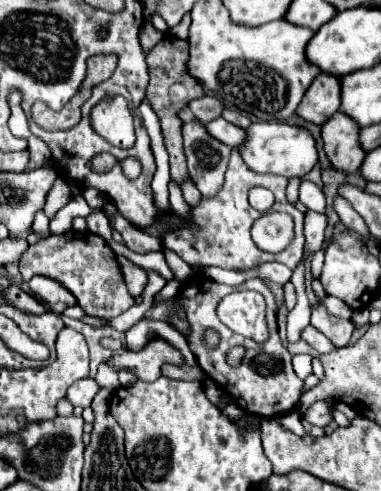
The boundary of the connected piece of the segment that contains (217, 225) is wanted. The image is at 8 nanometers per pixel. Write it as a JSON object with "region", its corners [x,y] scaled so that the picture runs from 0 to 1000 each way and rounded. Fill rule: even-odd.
{"region":[[[619,301],[609,305],[604,330],[598,330],[598,346],[588,354],[588,379],[577,383],[577,391],[556,403],[530,403],[514,420],[499,424],[499,452],[509,460],[467,460],[441,468],[420,489],[436,505],[446,505],[451,513],[462,513],[488,538],[530,538],[530,542],[577,542],[588,550],[651,550],[661,542],[677,542],[688,534],[740,534],[756,546],[777,546],[787,534],[787,521],[798,513],[798,436],[787,436],[756,407],[751,407],[751,375],[756,363],[745,358],[724,358],[724,354],[677,354],[661,350],[630,310],[619,310]],[[661,379],[693,379],[703,387],[719,391],[724,411],[714,420],[719,432],[751,432],[772,444],[777,456],[777,485],[772,493],[735,517],[703,517],[672,505],[661,481],[656,481],[656,464],[667,456],[672,444],[682,444],[688,436],[677,428],[667,428],[651,415],[651,387]]]}

